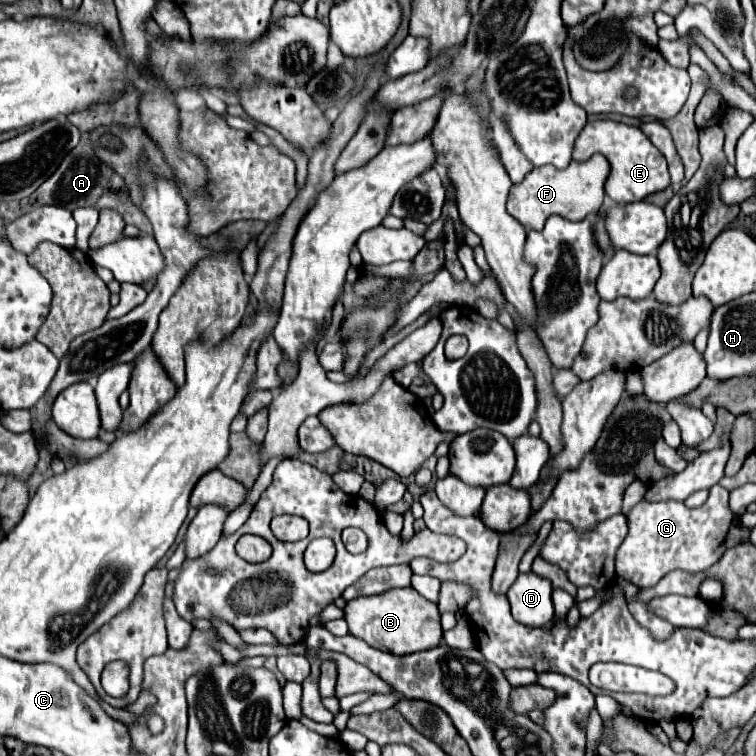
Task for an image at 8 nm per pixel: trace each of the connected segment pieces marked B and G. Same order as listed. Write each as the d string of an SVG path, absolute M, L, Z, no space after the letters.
M392 589L384 595L358 597L346 603L344 619L350 635L364 639L370 647L388 651L392 655L408 655L422 649L432 649L442 643L440 611L436 603L424 599L416 589Z
M714 485L710 489L708 501L696 509L688 509L684 503L678 503L678 501L664 501L664 503L644 503L642 501L628 515L628 535L624 543L620 545L618 561L616 561L618 577L628 583L634 583L636 587L654 587L666 573L674 569L682 569L688 573L706 571L720 559L720 555L726 549L736 547L740 543L748 543L748 541L750 541L750 529L740 523L738 513L730 511L728 491L722 485Z

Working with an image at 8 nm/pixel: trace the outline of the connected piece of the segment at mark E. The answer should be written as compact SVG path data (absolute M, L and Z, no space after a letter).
M608 119L586 123L586 127L580 131L574 143L572 157L576 161L584 161L590 159L594 153L602 153L610 161L612 173L608 177L606 195L616 203L642 201L648 195L664 191L670 185L670 173L664 155L652 145L652 141L638 127L630 127L626 123L616 123Z

